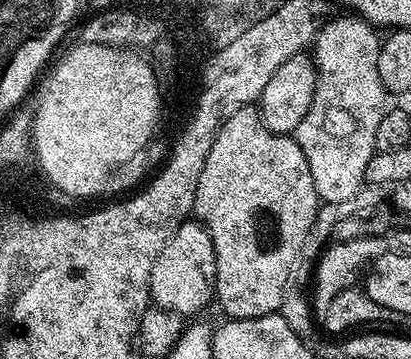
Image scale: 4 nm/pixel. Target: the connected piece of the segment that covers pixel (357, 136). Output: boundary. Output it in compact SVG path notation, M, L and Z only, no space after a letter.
M333 16L315 39L317 78L314 103L310 103L306 119L298 123L294 134L298 147L302 147L302 155L306 155L306 163L310 163L310 175L314 175L314 191L324 203L342 203L346 199L361 196L360 188L365 188L366 185L366 163L370 163L370 159L376 154L374 135L378 131L378 123L382 123L382 115L390 108L390 94L378 75L381 34L377 26L362 17L344 16L348 17Z

